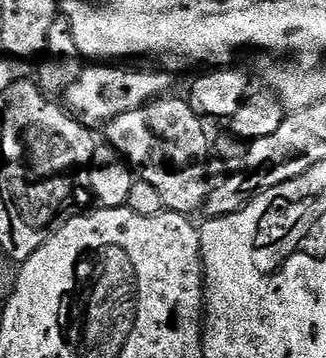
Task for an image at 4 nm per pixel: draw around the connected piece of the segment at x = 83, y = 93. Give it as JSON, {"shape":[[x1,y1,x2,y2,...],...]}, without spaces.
{"shape":[[95,62,84,67,77,82,73,82,73,86,69,86,61,97,66,112,77,123,84,124,86,128,98,130,113,118,121,118,121,114,129,114,129,110,144,108,146,104,170,97,174,93,171,92,175,88,174,71,138,72,135,68,138,67,116,66,111,62]]}

